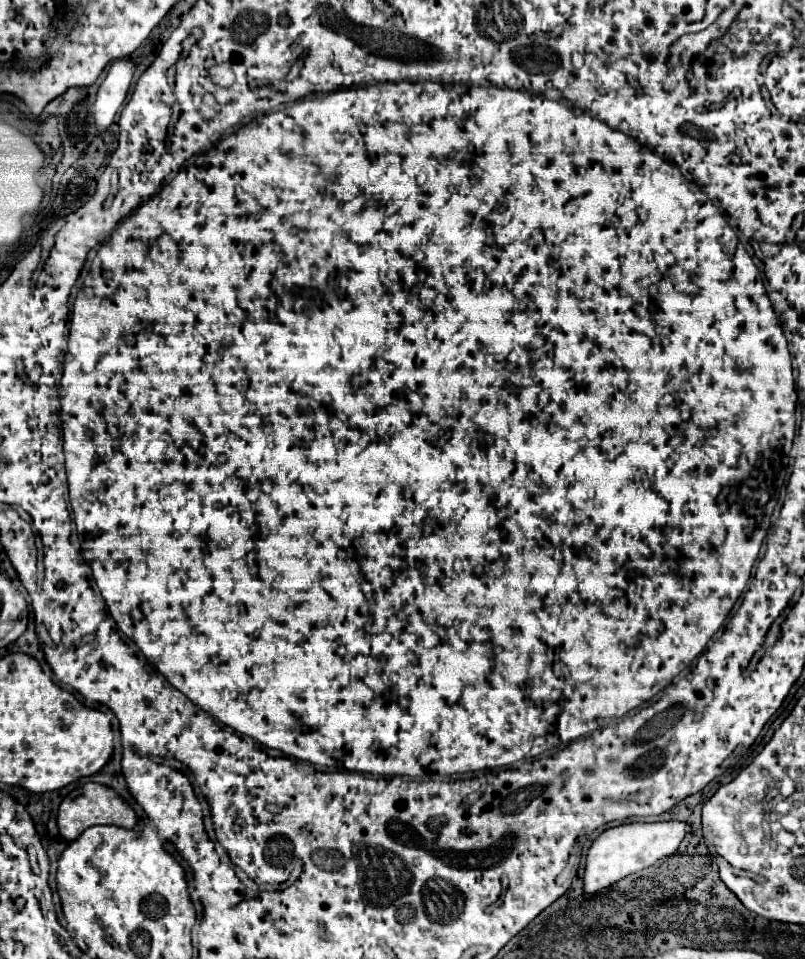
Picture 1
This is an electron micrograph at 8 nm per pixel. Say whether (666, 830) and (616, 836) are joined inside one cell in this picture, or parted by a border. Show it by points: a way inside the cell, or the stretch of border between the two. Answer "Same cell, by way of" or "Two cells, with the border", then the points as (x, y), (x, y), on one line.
Same cell, by way of (641, 836)

